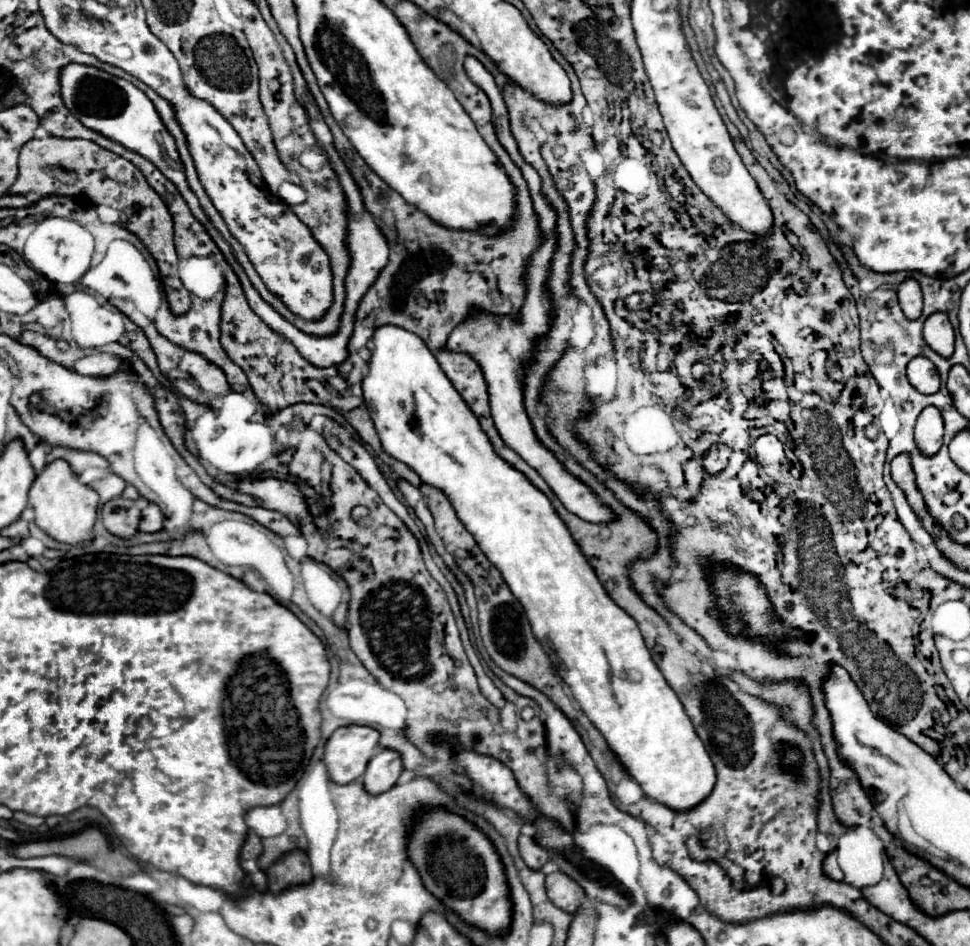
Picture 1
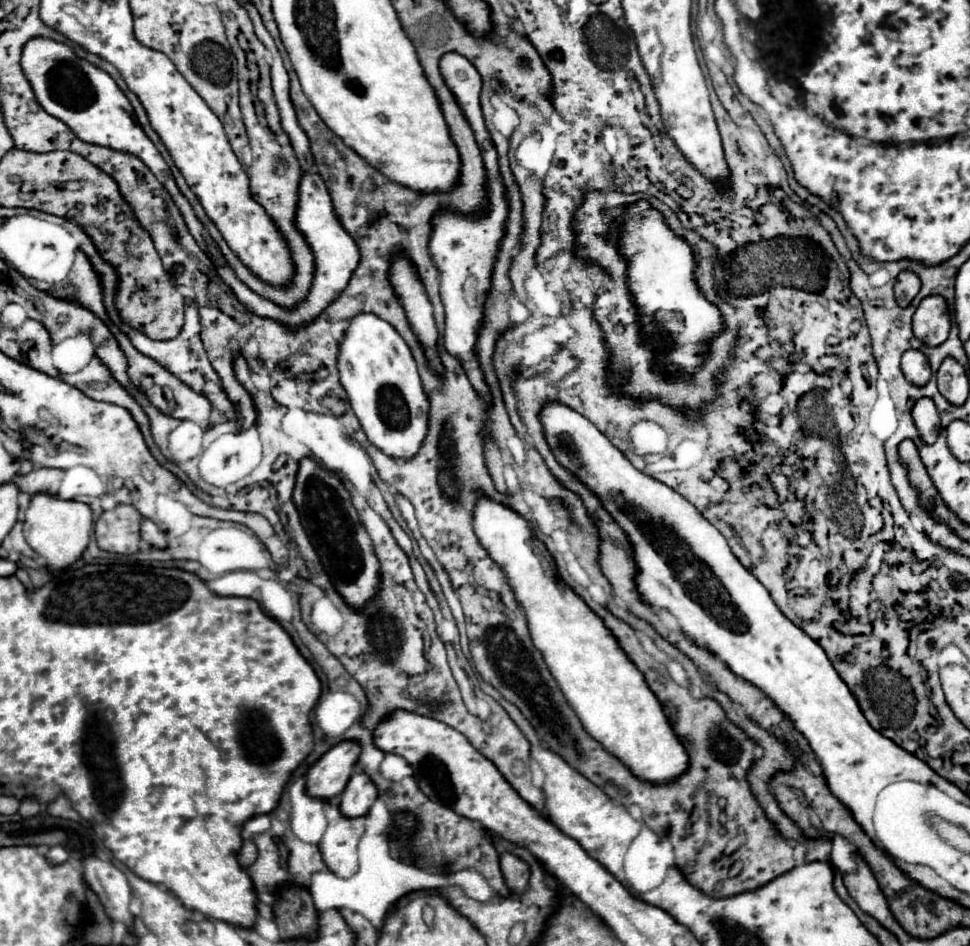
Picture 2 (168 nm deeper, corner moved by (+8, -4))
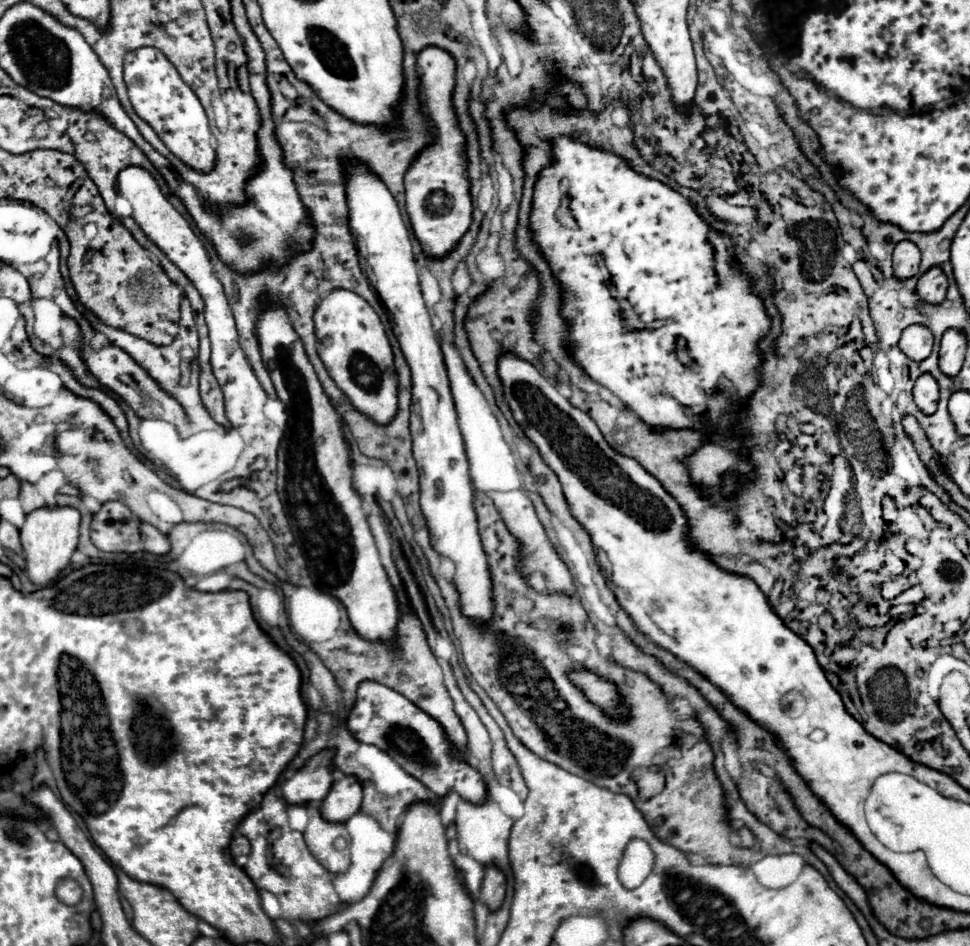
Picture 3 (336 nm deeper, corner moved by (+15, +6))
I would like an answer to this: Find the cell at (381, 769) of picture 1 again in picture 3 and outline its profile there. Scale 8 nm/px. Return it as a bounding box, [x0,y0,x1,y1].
[320,776,362,822]

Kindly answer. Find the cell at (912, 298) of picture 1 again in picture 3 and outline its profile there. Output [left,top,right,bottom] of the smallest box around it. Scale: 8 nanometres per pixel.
[894,242,920,280]

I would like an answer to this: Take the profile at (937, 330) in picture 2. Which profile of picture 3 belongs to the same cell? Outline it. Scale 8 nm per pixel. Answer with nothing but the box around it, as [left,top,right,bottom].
[916,268,948,306]

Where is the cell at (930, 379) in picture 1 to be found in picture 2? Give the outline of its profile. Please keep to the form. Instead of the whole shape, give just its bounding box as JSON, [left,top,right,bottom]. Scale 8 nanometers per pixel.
[901,350,931,386]

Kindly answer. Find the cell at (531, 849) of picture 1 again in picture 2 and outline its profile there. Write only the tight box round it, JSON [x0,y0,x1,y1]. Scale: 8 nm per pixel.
[501,852,529,894]

